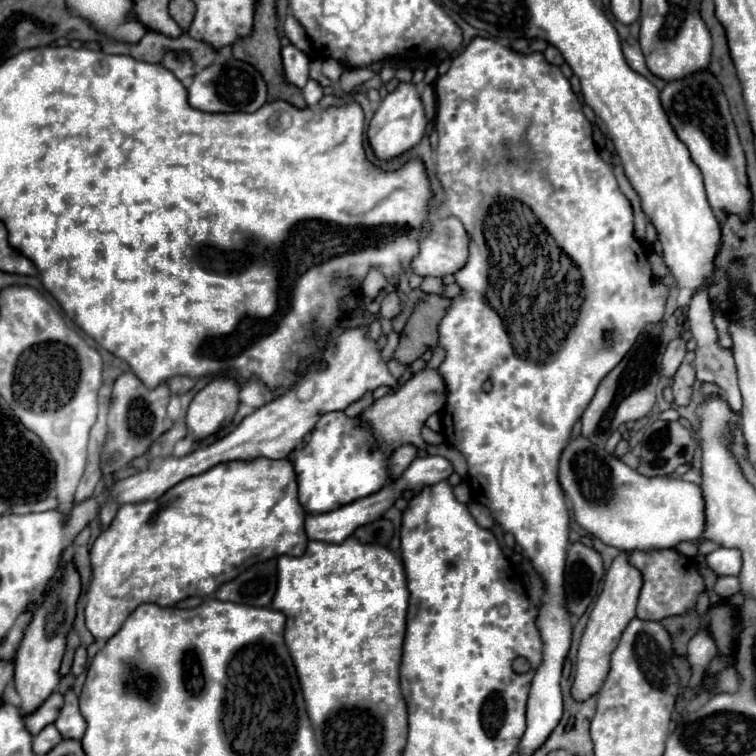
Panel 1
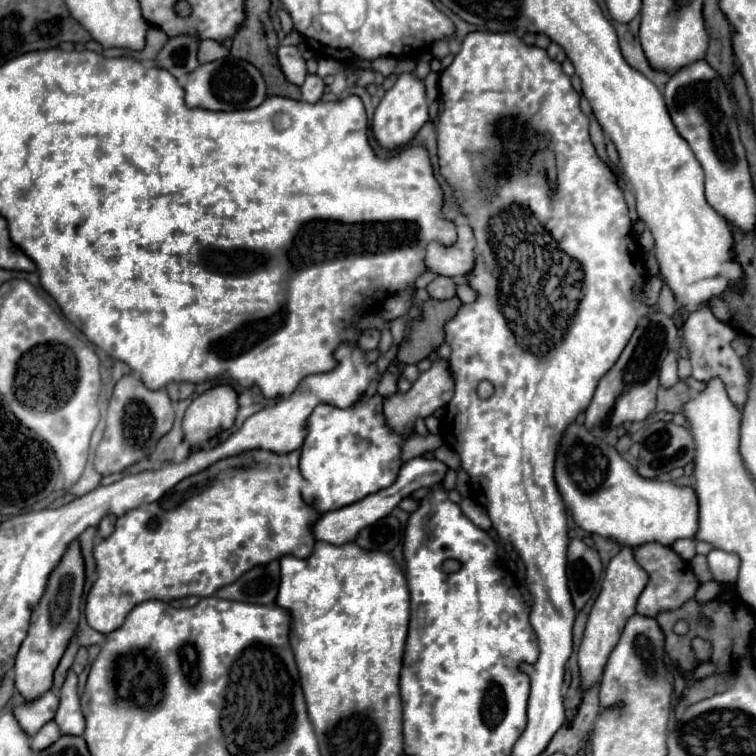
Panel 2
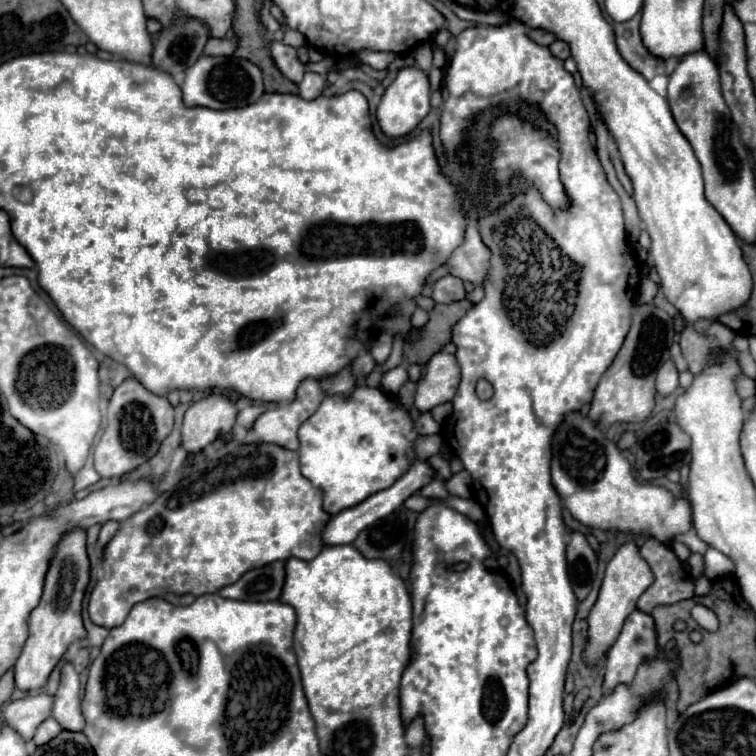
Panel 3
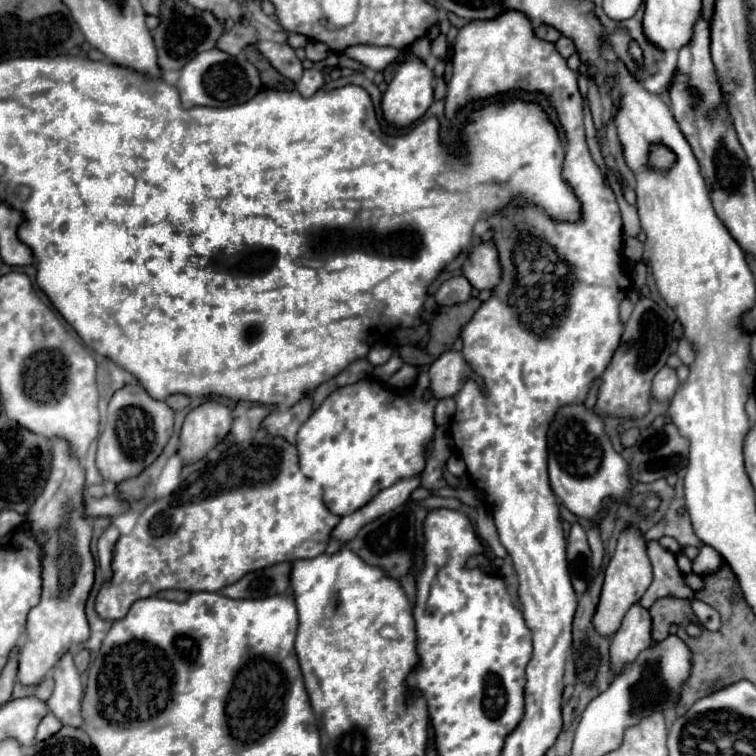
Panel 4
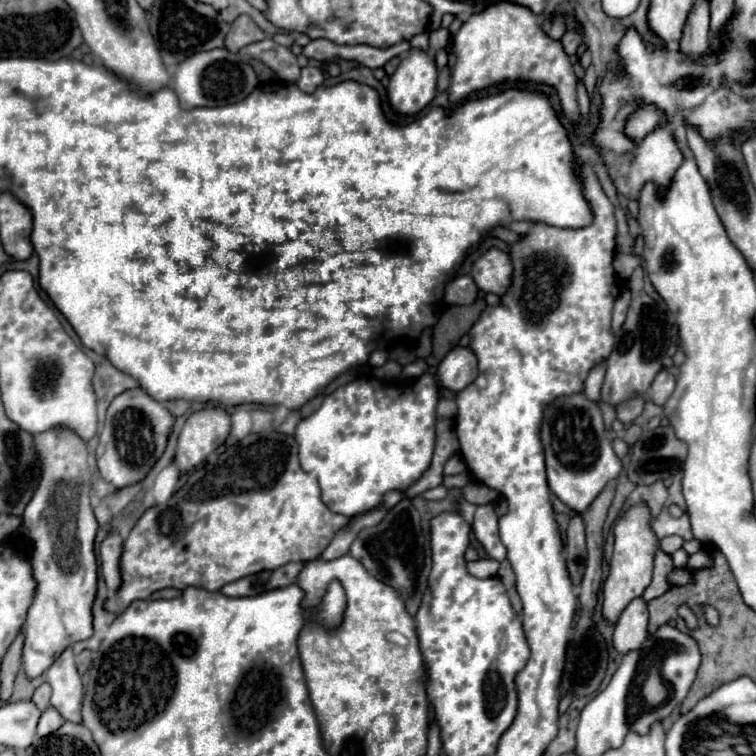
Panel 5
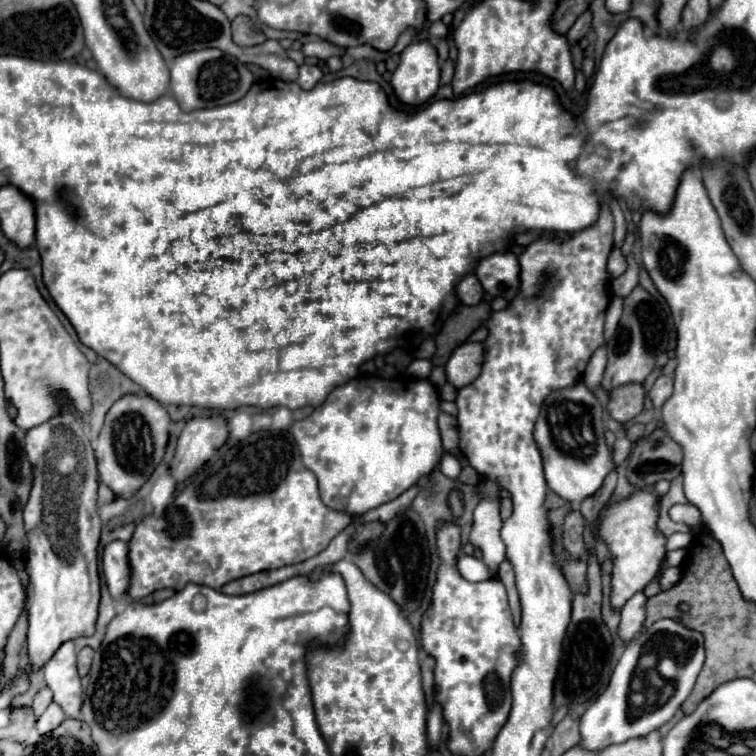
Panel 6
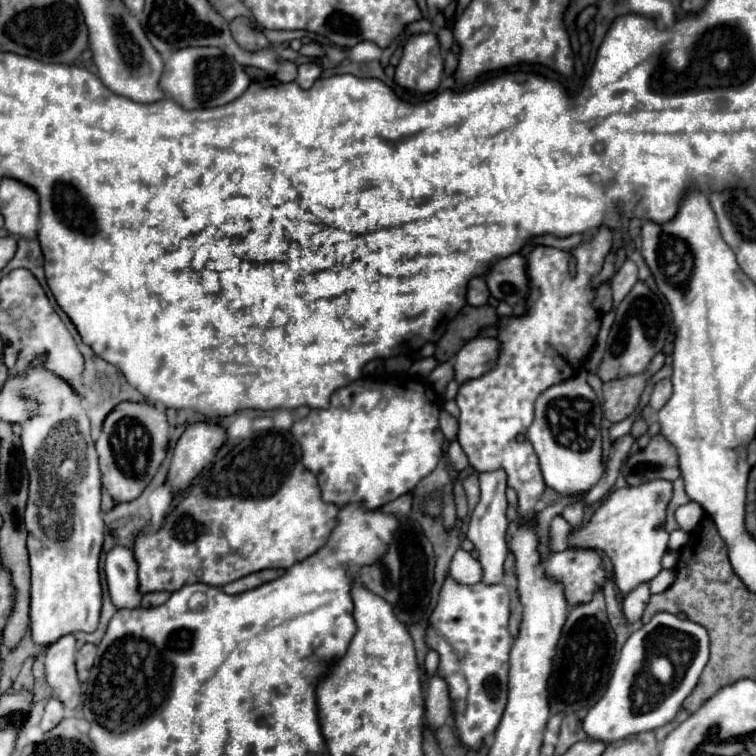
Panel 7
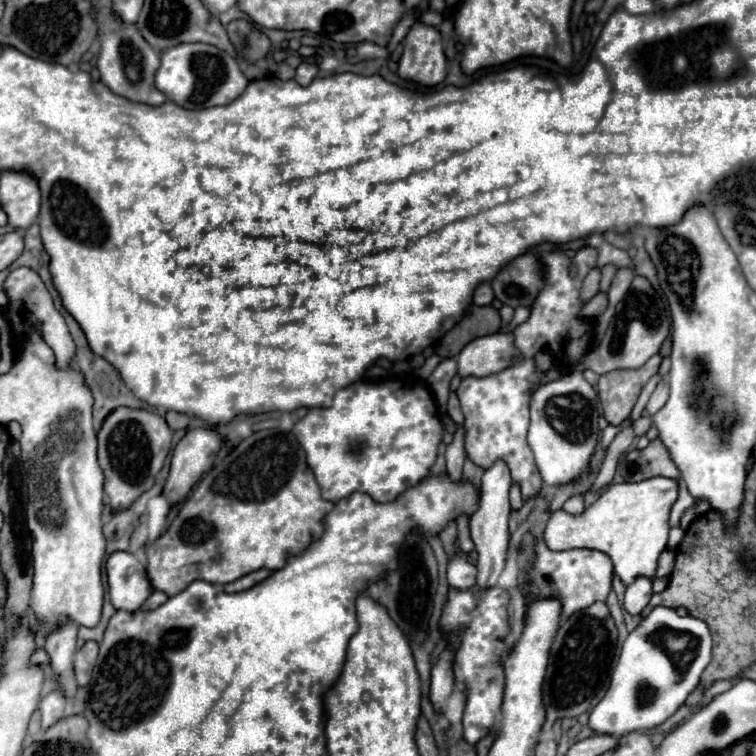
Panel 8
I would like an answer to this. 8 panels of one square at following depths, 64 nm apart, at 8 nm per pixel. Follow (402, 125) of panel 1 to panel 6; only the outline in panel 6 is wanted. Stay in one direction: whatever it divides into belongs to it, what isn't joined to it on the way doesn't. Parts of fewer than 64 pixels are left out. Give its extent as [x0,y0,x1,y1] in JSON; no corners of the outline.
[392,40,440,106]

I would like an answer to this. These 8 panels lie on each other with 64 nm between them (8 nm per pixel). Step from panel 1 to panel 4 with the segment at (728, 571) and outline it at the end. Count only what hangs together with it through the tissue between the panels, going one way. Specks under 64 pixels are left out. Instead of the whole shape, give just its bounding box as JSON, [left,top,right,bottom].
[692,546,722,576]

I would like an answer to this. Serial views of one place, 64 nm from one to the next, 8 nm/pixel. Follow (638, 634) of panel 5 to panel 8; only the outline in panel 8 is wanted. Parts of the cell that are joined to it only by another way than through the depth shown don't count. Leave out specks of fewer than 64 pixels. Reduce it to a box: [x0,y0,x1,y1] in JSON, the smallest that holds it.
[624,576,652,614]

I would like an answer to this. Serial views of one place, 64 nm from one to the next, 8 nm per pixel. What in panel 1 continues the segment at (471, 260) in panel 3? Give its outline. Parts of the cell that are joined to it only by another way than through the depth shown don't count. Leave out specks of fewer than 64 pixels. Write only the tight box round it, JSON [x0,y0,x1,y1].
[412,216,468,276]

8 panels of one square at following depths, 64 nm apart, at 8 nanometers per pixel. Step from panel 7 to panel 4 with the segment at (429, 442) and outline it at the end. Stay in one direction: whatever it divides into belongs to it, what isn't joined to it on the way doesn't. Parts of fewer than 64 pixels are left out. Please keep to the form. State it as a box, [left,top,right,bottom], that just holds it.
[296,372,436,516]

